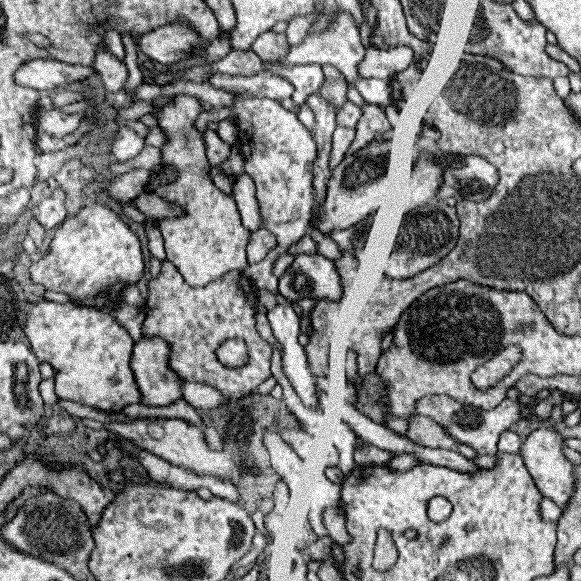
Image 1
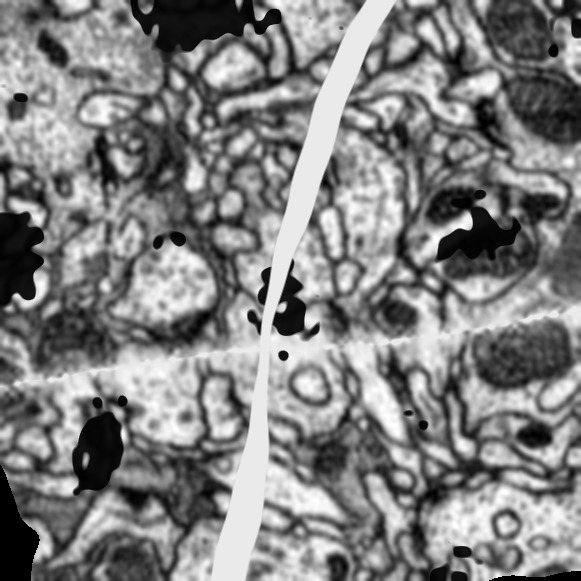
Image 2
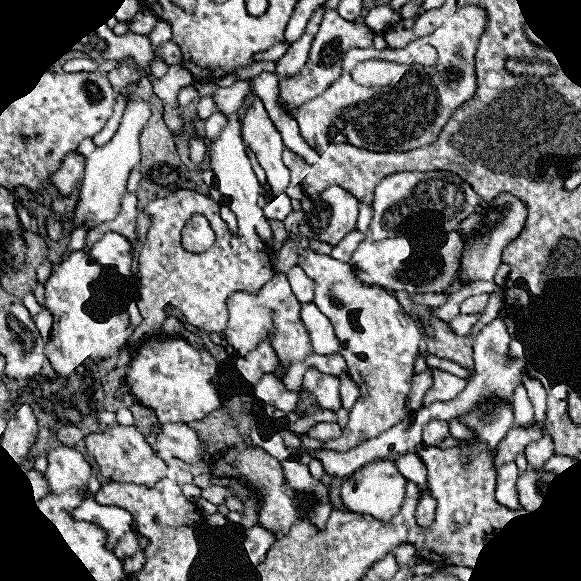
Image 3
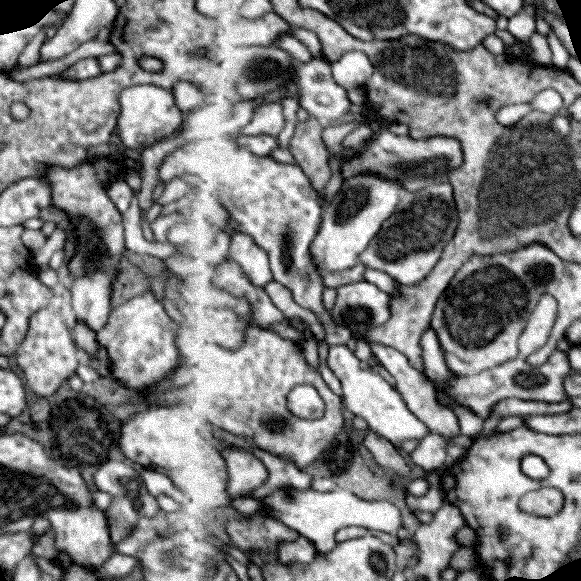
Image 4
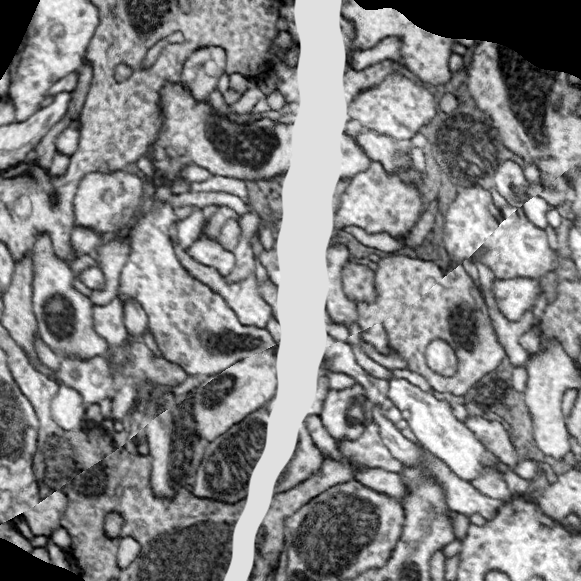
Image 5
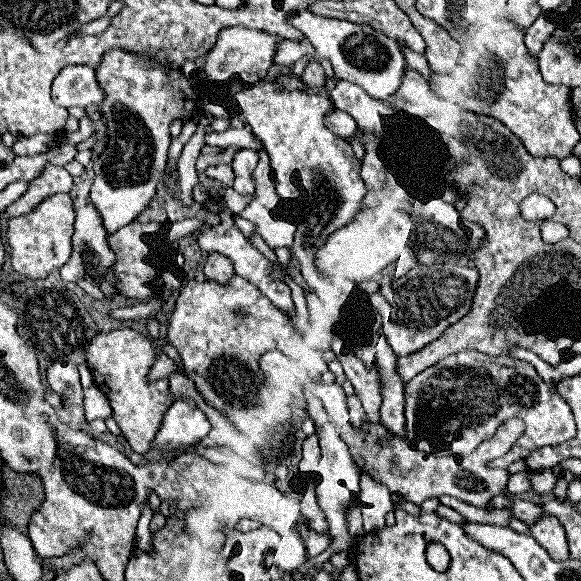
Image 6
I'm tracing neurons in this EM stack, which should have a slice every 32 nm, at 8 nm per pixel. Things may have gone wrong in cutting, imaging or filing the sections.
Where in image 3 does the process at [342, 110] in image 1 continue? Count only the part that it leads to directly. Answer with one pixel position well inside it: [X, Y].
[461, 324]

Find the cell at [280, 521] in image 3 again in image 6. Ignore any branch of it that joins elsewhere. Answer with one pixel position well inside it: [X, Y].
[141, 98]

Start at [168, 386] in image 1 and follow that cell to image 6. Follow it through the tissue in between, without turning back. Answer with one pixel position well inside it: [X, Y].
[184, 424]

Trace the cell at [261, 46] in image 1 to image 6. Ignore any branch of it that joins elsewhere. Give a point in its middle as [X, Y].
[313, 74]

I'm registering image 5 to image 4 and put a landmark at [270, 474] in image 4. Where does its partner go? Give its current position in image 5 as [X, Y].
[510, 321]

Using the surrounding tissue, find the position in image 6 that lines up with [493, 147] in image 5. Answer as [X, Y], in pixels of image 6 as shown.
[39, 349]

